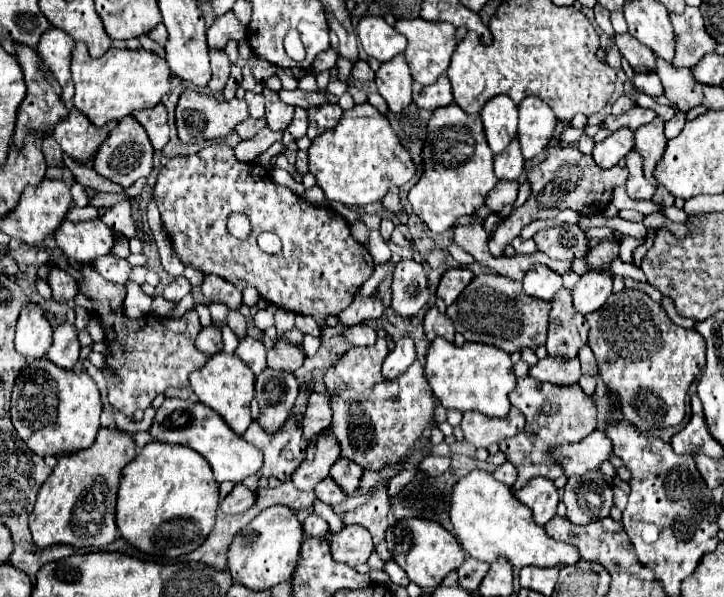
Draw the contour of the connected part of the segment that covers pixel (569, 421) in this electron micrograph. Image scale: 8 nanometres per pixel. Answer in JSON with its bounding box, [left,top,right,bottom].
[499,376,597,490]

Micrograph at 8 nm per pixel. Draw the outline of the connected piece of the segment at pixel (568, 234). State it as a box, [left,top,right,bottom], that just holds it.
[533,224,589,262]

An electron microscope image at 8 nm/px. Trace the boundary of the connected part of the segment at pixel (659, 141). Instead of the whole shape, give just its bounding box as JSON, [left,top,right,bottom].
[635,116,667,184]

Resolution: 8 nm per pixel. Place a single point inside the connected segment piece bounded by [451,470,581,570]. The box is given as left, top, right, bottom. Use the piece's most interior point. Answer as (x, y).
(491, 523)

